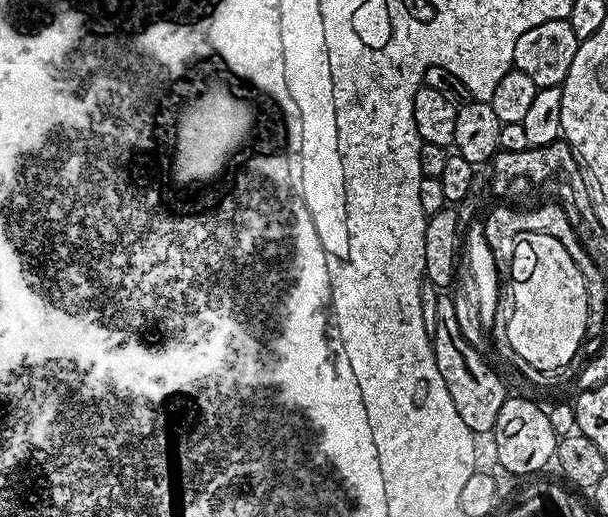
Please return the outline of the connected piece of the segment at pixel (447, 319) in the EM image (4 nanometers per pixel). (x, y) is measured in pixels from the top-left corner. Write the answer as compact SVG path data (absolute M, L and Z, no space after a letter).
M439 294L435 300L435 321L429 324L431 349L437 362L437 370L441 378L445 378L445 386L449 386L449 398L453 398L453 406L457 406L457 414L461 414L461 422L469 426L476 434L490 433L497 422L497 414L501 414L501 406L509 395L509 389L503 380L482 360L480 349L469 346L457 330L457 314L455 302L450 295Z

